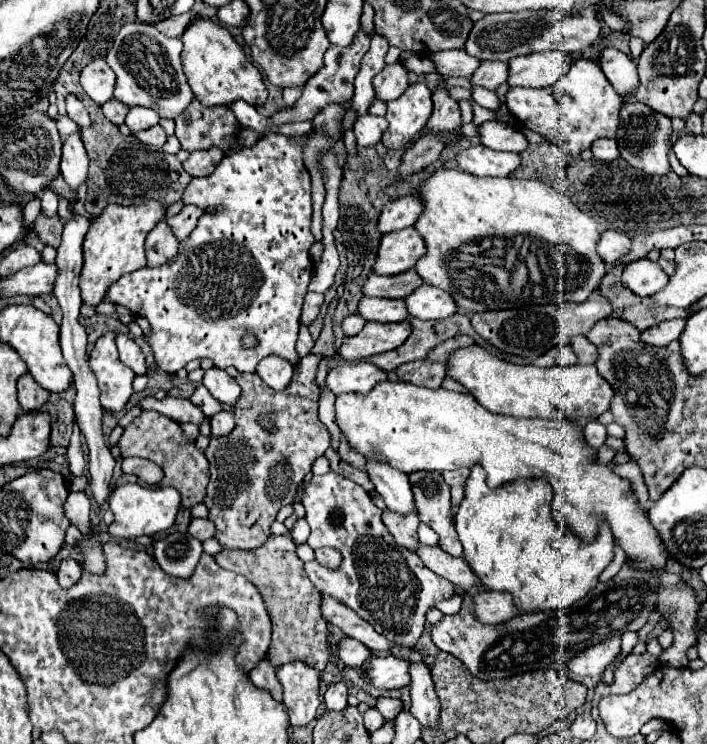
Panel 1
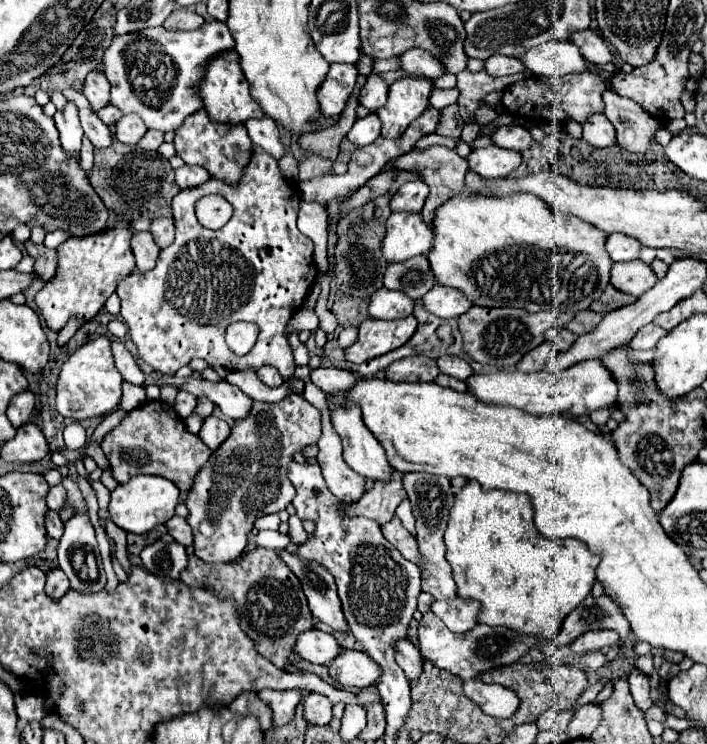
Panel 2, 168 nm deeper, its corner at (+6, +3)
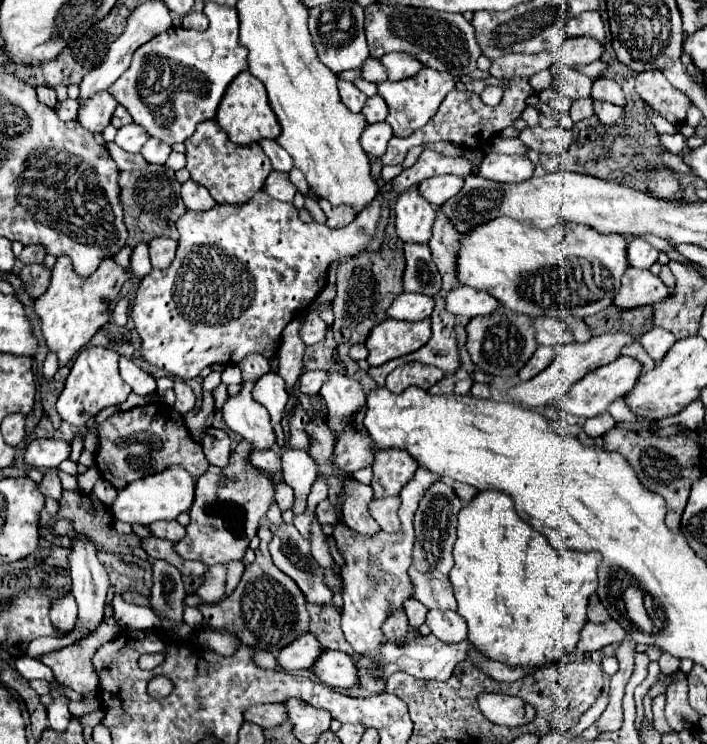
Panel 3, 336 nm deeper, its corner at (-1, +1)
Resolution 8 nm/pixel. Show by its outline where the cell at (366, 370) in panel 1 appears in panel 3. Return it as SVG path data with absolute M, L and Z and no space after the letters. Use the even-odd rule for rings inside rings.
M304 371L298 379L298 391L304 395L318 395L326 377L326 371Z

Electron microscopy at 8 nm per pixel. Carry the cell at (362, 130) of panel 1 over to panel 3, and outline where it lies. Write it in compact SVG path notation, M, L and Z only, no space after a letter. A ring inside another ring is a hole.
M374 123L364 129L360 143L368 155L382 157L386 153L386 145L390 139L392 139L392 127L388 127L388 123Z

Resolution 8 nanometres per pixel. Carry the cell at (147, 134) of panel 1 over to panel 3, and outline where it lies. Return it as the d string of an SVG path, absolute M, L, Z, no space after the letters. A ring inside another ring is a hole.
M148 139L146 145L142 147L142 157L146 159L146 163L154 163L154 165L164 165L168 155L170 155L170 147L166 143L160 143L158 139Z

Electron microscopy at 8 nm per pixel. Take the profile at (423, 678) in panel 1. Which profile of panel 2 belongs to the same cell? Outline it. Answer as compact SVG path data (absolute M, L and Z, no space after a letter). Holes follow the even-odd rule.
M401 639L397 643L397 657L395 659L397 659L399 667L405 671L405 677L409 683L419 681L421 671L423 671L423 661L421 661L419 649L409 639Z

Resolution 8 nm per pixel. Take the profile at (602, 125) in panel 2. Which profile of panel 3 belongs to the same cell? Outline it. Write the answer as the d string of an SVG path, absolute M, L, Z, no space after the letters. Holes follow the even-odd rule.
M594 99L592 105L594 105L594 113L598 115L598 119L600 119L604 125L614 125L616 119L624 113L622 107L612 105L612 103L606 103L606 101L598 101L598 99Z

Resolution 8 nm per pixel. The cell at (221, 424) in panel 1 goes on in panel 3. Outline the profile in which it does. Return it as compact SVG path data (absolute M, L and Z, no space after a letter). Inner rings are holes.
M208 429L204 441L202 441L204 455L210 465L226 467L230 459L230 437L222 429Z

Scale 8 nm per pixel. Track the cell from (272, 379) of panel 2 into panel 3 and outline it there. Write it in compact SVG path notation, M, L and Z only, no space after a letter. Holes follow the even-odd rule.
M270 371L266 375L262 375L254 389L252 389L252 399L256 403L260 403L262 407L268 409L270 413L271 423L276 433L277 449L282 452L287 447L286 438L281 425L282 411L284 411L284 405L288 401L288 393L284 389L284 379Z

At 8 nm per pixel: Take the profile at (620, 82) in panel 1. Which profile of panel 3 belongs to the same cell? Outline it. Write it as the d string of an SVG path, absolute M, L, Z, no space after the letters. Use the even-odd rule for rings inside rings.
M584 11L582 15L570 19L564 31L566 31L566 37L596 35L596 39L604 41L604 25L602 25L602 17L598 11Z

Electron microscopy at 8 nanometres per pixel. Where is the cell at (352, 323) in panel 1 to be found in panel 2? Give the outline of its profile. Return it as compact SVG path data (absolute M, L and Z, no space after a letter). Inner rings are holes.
M345 327L339 333L339 343L343 349L347 349L351 343L355 343L355 339L357 339L357 327Z

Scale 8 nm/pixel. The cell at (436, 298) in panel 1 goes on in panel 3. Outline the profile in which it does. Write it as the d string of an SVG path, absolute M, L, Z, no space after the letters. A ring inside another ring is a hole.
M460 285L446 295L448 311L466 319L472 319L478 315L490 315L496 311L498 305L500 303L492 295L488 295L488 291L478 291L466 285Z

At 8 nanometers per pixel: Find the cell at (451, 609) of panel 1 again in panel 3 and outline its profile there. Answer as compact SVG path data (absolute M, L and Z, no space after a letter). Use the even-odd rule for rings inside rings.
M482 491L458 515L458 539L452 549L454 567L450 581L458 601L458 615L468 623L468 641L484 657L508 667L544 667L570 655L586 623L586 605L590 593L598 587L596 569L600 555L592 553L556 553L540 533L534 533L516 511L512 499L498 491Z

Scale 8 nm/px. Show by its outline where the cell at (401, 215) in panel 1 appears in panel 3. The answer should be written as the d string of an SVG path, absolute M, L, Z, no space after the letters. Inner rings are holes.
M436 175L432 179L424 179L418 189L424 199L428 199L434 207L440 207L444 201L454 197L464 185L464 177L460 175Z

